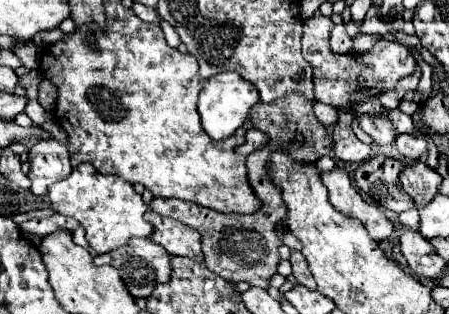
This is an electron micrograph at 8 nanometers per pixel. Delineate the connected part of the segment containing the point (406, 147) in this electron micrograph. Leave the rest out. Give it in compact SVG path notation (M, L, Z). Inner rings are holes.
M399 134L397 136L397 150L407 158L407 160L419 160L425 150L427 150L427 142L423 136L417 134Z

